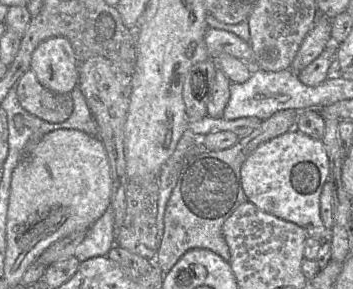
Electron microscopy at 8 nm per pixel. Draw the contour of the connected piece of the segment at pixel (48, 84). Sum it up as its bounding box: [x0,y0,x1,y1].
[30,36,78,94]

